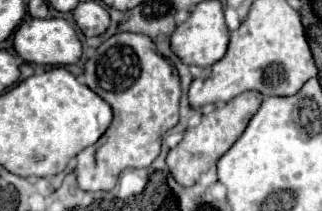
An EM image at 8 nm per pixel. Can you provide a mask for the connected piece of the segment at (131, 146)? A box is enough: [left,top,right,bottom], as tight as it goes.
[78,33,180,191]

